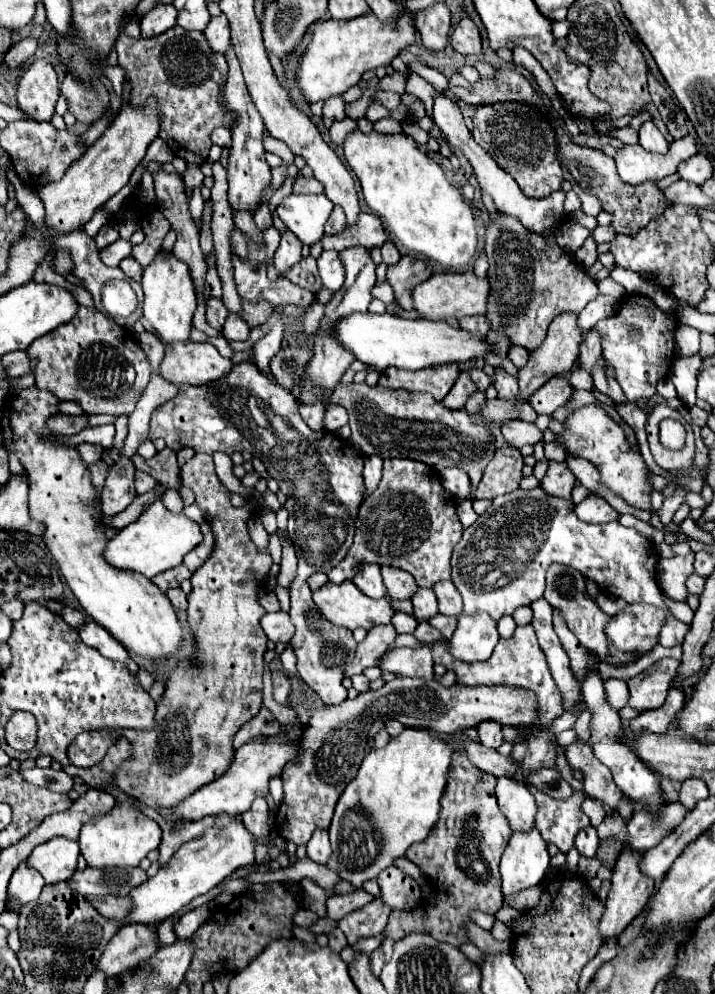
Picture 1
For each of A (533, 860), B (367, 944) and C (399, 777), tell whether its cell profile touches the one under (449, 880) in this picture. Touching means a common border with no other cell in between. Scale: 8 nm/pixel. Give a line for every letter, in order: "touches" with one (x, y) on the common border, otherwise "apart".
A: touches (499, 864)
B: touches (381, 944)
C: touches (439, 803)

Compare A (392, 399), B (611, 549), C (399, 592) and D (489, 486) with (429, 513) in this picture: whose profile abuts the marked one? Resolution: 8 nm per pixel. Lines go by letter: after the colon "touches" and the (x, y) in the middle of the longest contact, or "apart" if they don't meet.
A: touches (414, 459)
B: touches (451, 554)
C: touches (404, 570)
D: apart

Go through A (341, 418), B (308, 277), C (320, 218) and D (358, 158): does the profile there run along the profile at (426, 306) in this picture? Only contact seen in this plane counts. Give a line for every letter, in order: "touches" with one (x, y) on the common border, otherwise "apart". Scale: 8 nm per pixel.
A: apart
B: apart
C: apart
D: touches (454, 272)

